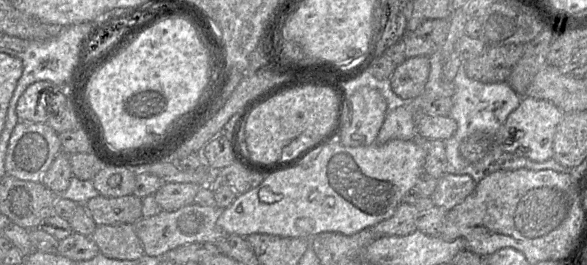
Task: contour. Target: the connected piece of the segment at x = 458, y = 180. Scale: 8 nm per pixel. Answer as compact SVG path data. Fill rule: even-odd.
M444 174L430 196L435 206L451 210L468 197L475 189L476 182L469 175Z

